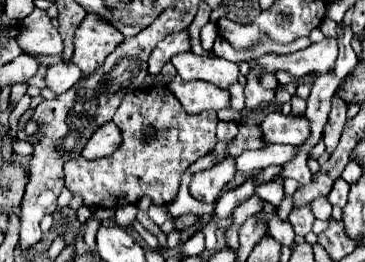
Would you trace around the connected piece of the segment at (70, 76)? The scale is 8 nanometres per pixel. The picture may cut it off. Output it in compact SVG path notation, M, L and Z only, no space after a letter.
M59 63L51 65L45 73L45 81L47 81L47 87L55 93L55 95L61 95L65 93L73 83L77 83L81 79L81 71L79 67L75 67L73 63Z

